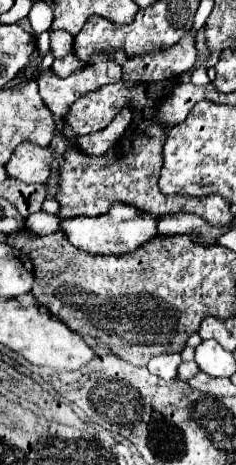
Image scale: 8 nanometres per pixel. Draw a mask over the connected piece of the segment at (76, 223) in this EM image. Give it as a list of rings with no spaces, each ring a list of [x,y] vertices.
[[[115,203],[109,213],[99,217],[71,217],[61,219],[59,229],[65,233],[65,237],[75,245],[77,249],[91,253],[91,255],[123,255],[131,253],[139,247],[143,247],[147,241],[151,241],[157,235],[157,219],[141,213],[135,207]]]

